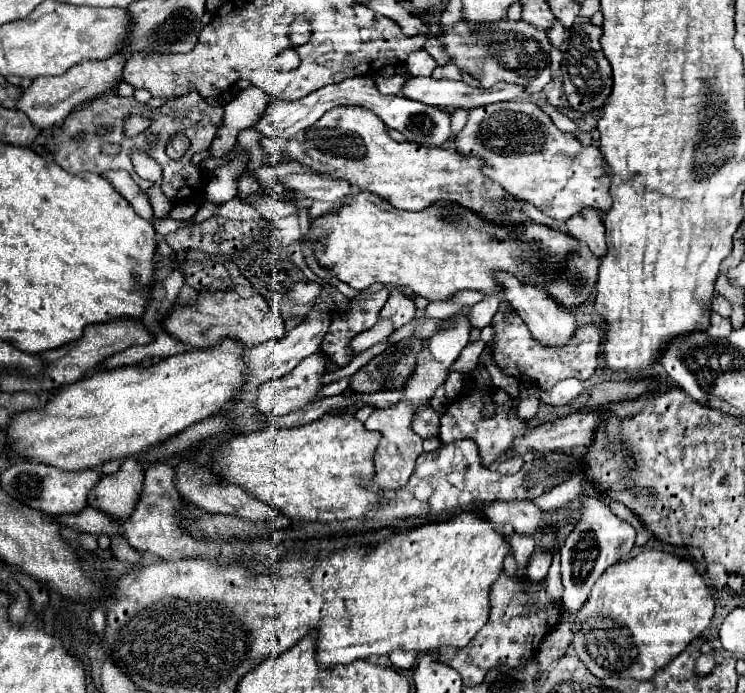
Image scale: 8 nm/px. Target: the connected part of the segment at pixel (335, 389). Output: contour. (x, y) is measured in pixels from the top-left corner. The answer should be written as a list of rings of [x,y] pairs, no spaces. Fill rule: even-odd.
[[[347,377],[337,382],[333,382],[329,385],[324,386],[317,393],[317,400],[323,400],[323,398],[325,397],[343,394],[345,391],[347,391],[349,387],[349,379],[350,377]]]

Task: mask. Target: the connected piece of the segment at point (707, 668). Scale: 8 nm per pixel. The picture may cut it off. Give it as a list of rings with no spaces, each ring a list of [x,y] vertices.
[[[699,656],[697,658],[697,666],[695,666],[695,674],[697,676],[707,676],[707,674],[711,674],[713,670],[715,670],[715,660],[711,658],[711,656]]]

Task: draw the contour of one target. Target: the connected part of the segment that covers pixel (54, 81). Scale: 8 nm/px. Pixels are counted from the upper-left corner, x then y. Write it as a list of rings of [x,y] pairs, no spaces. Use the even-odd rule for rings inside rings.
[[[117,54],[117,56],[109,56],[107,60],[81,62],[73,68],[69,68],[61,76],[41,76],[41,78],[33,80],[33,84],[27,90],[23,90],[15,108],[25,112],[35,128],[41,128],[41,130],[43,128],[57,128],[57,126],[61,126],[63,118],[73,108],[111,90],[115,86],[115,82],[121,80],[123,66],[125,66],[125,58],[121,54]]]

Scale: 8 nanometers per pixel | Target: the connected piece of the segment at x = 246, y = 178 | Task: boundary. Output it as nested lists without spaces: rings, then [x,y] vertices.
[[[249,170],[239,178],[239,198],[245,198],[249,194],[255,194],[255,192],[261,192],[261,186],[257,186],[257,182],[253,182]]]

